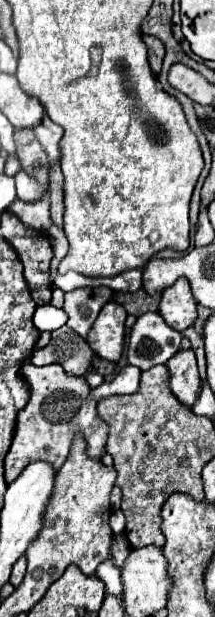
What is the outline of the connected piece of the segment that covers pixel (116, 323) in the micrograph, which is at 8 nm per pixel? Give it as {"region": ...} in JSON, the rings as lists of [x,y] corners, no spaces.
{"region":[[[109,301],[101,309],[87,337],[87,343],[97,357],[111,363],[119,361],[125,337],[125,317],[127,317],[125,309],[115,301]]]}

